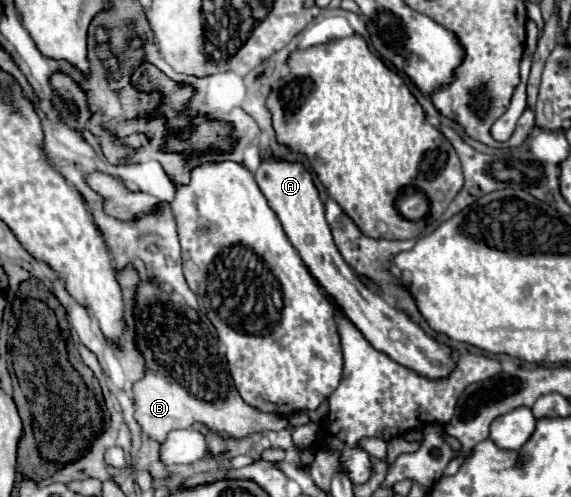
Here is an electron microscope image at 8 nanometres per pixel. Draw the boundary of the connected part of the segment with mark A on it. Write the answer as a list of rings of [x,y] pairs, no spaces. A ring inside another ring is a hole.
[[[266,160],[260,164],[254,174],[256,182],[266,196],[270,208],[276,212],[288,240],[298,250],[306,268],[318,280],[318,284],[336,300],[342,312],[356,324],[356,328],[366,336],[366,340],[380,352],[388,354],[398,364],[426,376],[426,378],[444,378],[454,368],[454,358],[450,352],[432,340],[418,324],[414,324],[404,312],[388,306],[380,294],[366,288],[366,284],[356,276],[356,272],[342,260],[328,222],[324,218],[324,206],[320,202],[318,190],[312,182],[310,172],[298,162],[280,162]]]

